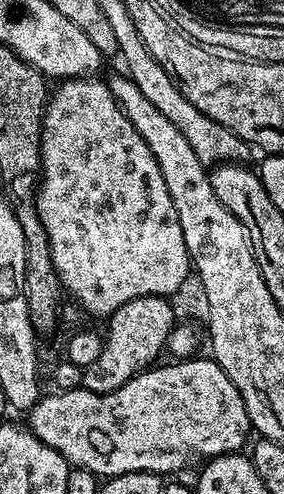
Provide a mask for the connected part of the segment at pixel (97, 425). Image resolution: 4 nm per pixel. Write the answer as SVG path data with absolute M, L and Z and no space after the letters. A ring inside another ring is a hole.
M193 357L179 361L168 361L165 367L153 365L147 370L142 371L139 375L135 375L132 379L126 381L121 388L114 389L113 392L102 393L101 395L83 389L77 389L75 391L57 390L55 392L56 395L45 394L32 406L31 411L27 412L26 419L28 420L26 420L26 426L28 430L36 434L38 441L50 445L50 449L58 449L58 453L62 453L62 457L68 460L72 467L90 469L97 477L125 475L126 473L134 473L135 471L151 471L153 475L168 477L167 475L171 471L180 471L183 467L190 466L195 459L207 461L216 455L231 455L239 452L243 448L240 446L244 442L247 444L249 442L248 435L250 436L250 424L248 422L248 414L246 413L246 405L234 385L234 381L230 381L230 377L226 377L226 373L216 364L216 360L211 357L205 357L205 359L200 358Z

